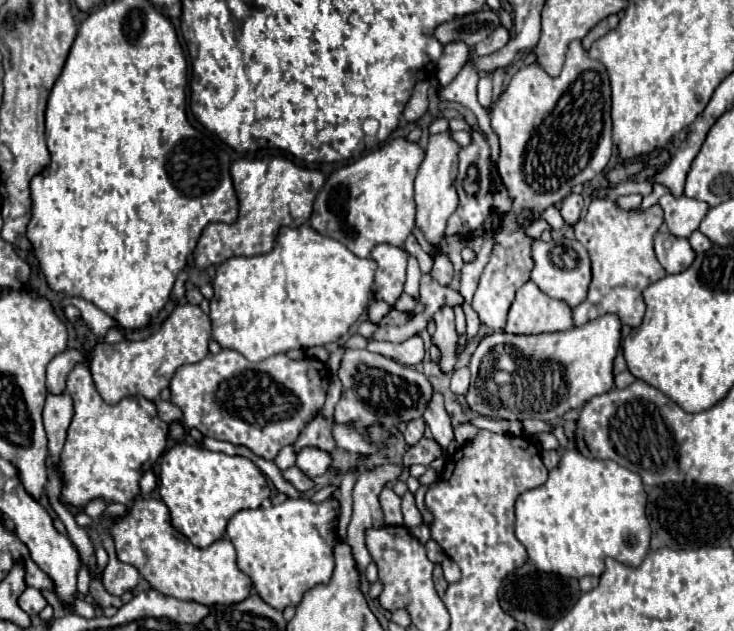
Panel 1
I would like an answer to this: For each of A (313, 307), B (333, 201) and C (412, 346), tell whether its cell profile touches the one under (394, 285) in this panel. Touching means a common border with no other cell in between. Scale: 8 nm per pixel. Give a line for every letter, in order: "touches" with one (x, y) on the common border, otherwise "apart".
A: touches (374, 273)
B: touches (384, 243)
C: apart

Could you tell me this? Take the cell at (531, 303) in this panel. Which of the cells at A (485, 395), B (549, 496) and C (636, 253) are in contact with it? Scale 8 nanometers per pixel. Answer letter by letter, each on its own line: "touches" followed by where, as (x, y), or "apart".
A: touches (536, 334)
B: apart
C: touches (572, 318)

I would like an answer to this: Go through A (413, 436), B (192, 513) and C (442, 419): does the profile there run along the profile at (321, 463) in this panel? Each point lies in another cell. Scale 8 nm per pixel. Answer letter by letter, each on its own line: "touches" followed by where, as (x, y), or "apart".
A: apart
B: apart
C: apart

